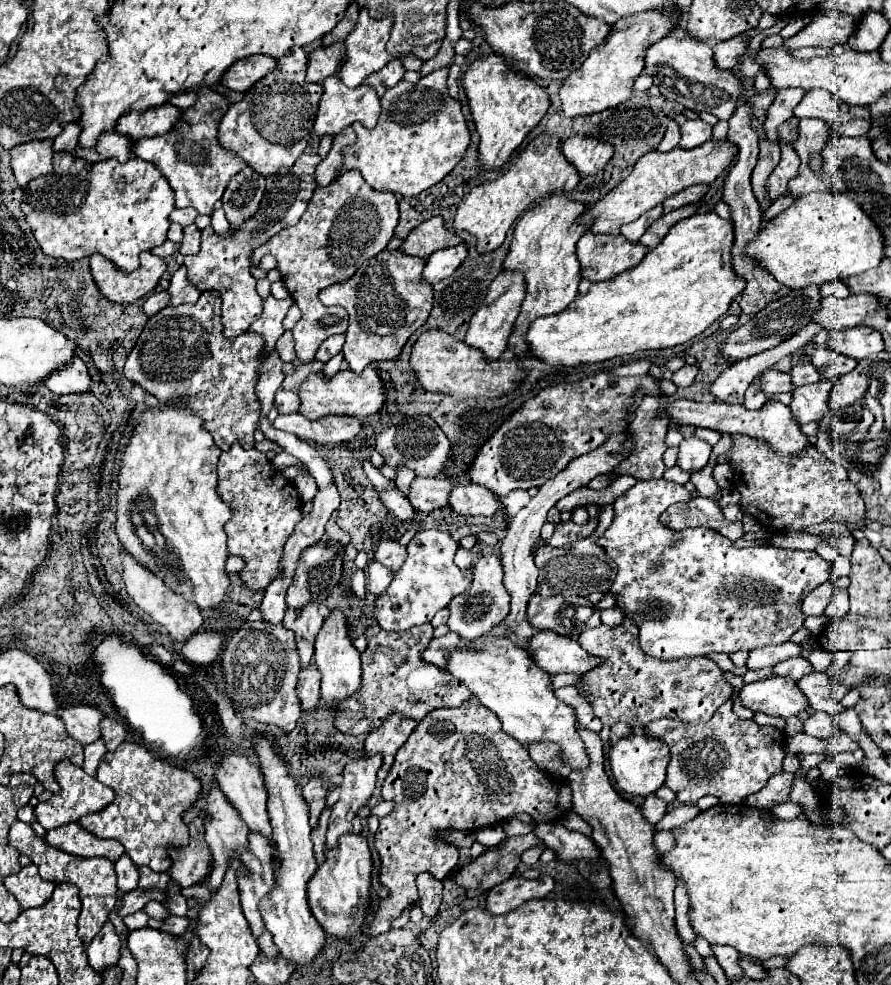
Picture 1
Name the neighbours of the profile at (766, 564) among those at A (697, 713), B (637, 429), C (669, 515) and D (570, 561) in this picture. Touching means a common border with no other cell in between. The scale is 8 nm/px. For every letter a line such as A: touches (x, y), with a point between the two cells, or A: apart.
A: touches (654, 657)
B: touches (650, 478)
C: touches (688, 527)
D: touches (606, 551)

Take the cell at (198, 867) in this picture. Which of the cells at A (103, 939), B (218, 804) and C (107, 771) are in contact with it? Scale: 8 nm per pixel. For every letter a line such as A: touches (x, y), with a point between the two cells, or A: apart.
A: apart
B: touches (210, 856)
C: touches (189, 837)

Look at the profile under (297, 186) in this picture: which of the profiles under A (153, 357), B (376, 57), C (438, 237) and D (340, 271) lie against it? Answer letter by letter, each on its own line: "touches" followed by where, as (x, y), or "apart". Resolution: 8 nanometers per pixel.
A: touches (221, 314)
B: apart
C: apart
D: touches (286, 226)

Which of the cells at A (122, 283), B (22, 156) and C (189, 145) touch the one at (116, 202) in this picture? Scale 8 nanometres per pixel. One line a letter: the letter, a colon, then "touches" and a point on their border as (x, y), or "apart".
A: touches (118, 266)
B: touches (42, 176)
C: touches (162, 174)

